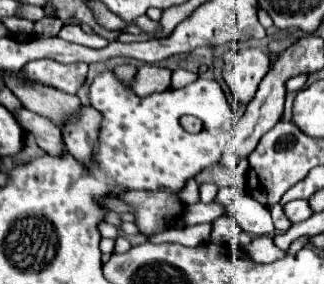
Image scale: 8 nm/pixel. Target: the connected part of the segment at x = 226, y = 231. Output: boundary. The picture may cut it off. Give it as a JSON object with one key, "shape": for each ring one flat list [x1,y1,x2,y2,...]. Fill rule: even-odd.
{"shape":[[221,216,213,222,213,230,211,230,211,242,215,244,223,244,227,242,227,246,233,246,237,248,237,256,239,256,239,234,241,234,241,228,237,226,237,222,229,216]]}

